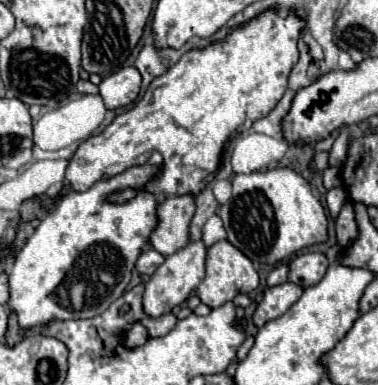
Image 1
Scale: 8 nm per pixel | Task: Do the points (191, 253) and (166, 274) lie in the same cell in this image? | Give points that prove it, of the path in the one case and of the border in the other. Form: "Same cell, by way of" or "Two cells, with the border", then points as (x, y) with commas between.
Same cell, by way of (179, 273), (172, 279)

